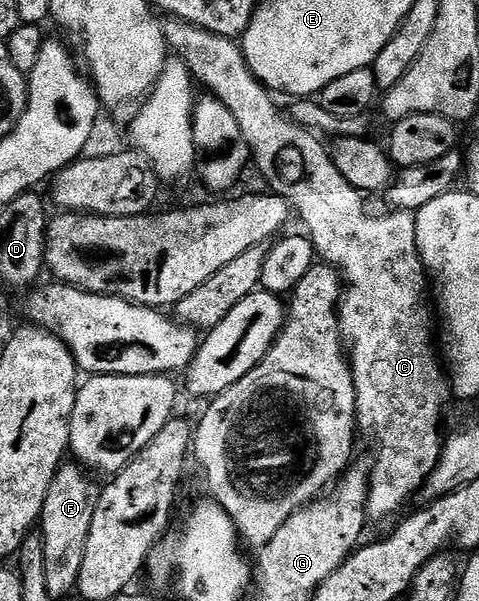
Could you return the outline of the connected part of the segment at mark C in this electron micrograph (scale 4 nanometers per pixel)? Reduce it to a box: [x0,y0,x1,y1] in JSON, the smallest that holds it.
[162,17,453,520]

